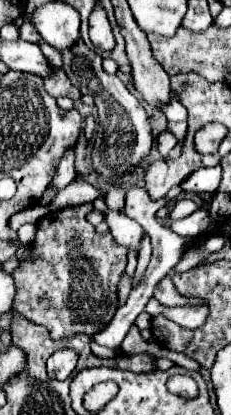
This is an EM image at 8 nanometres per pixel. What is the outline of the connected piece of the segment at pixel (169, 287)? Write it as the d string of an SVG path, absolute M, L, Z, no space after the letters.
M161 279L153 291L153 297L167 305L167 307L179 307L179 305L195 305L195 303L203 303L199 299L181 299L179 291L175 291L175 285L171 283L171 279Z

